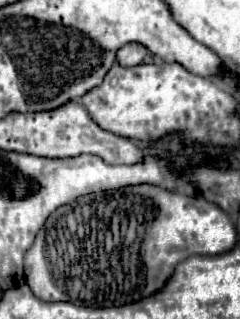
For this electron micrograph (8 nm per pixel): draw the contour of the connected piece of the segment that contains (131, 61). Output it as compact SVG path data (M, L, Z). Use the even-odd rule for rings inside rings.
M132 42L132 44L124 44L124 46L118 50L116 60L118 60L120 66L138 66L138 64L144 62L146 54L148 54L148 50L146 50L142 44L134 44L134 42Z

